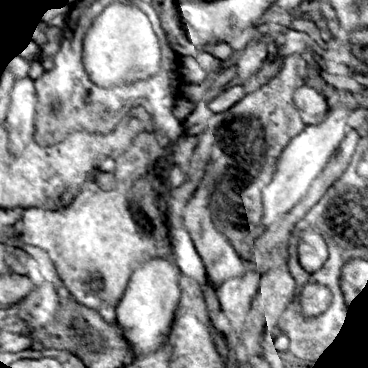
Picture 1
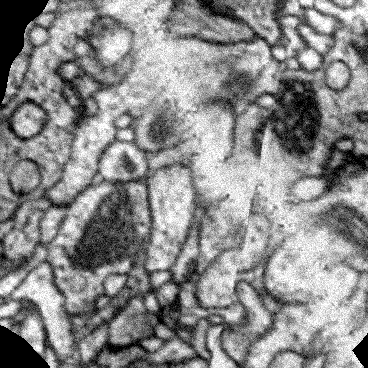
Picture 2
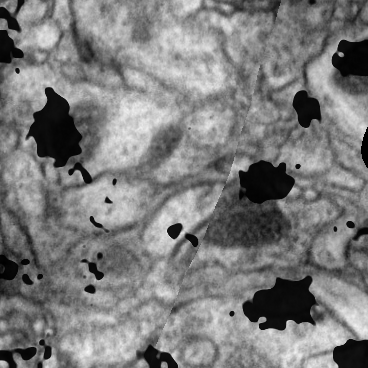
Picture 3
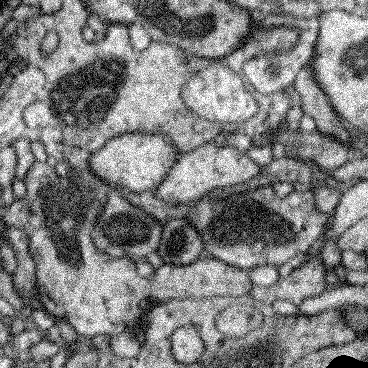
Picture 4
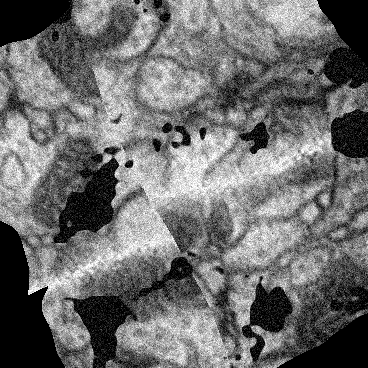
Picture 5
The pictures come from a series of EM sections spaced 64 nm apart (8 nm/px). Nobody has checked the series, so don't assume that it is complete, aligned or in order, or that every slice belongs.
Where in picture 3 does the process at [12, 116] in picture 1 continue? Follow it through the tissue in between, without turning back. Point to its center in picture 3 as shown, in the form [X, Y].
[188, 2]

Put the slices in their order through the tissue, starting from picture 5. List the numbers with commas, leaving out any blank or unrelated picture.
5, 4, 2, 3, 1

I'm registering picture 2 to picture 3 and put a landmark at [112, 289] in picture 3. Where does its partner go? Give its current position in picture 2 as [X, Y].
[148, 105]

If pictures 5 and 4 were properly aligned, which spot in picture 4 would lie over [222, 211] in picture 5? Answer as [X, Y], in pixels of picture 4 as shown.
[189, 232]

